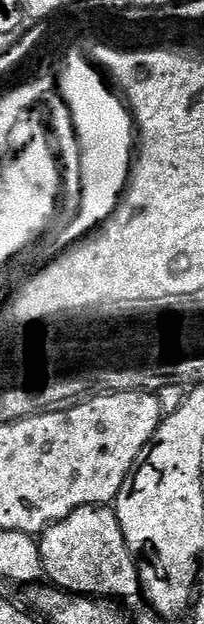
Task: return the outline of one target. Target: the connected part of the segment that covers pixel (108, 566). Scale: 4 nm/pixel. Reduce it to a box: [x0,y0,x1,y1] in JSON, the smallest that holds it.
[39,506,141,600]

